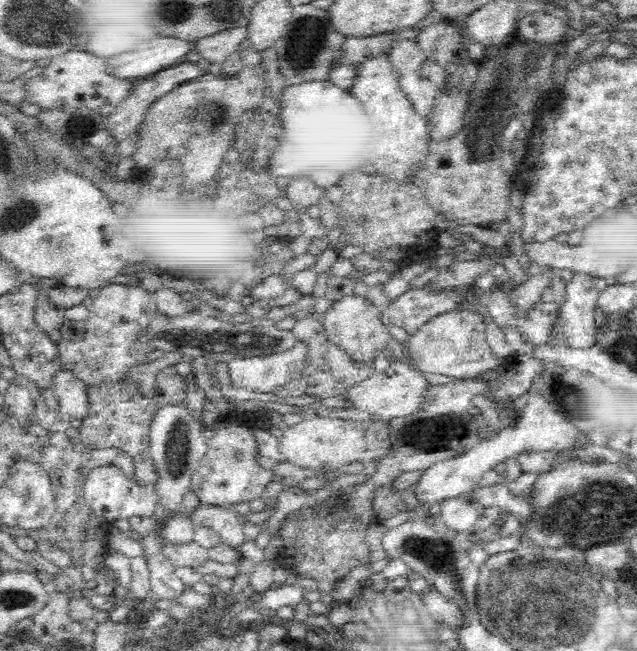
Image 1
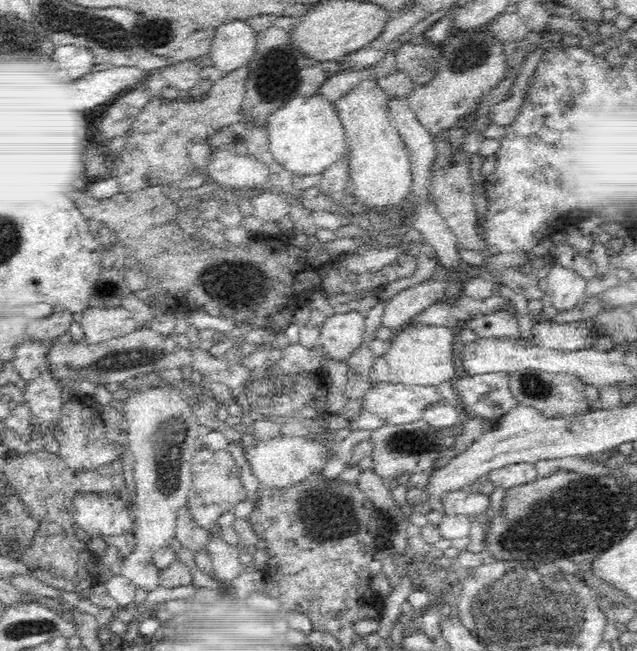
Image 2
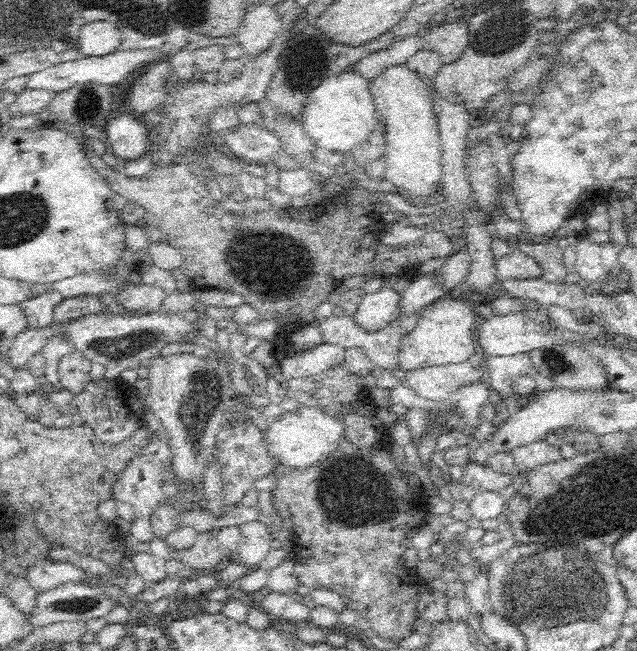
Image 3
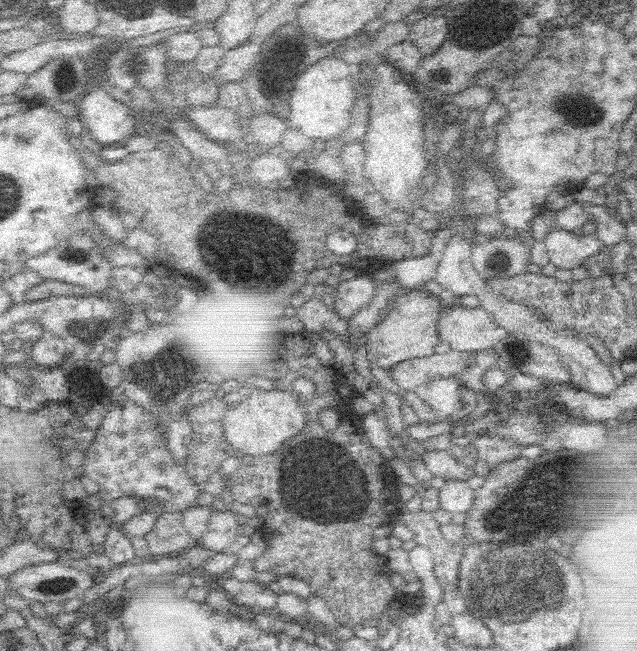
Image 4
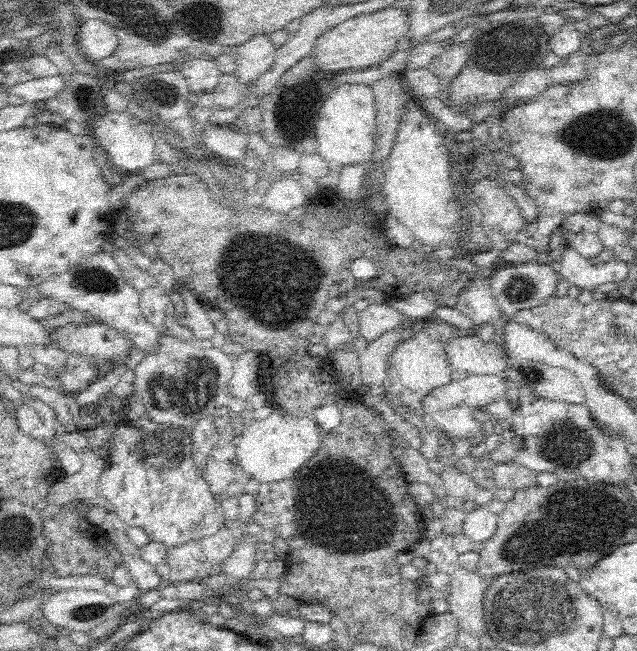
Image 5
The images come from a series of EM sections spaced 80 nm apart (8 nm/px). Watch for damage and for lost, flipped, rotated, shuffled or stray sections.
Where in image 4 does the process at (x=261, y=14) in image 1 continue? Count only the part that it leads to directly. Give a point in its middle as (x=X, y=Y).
(x=235, y=27)

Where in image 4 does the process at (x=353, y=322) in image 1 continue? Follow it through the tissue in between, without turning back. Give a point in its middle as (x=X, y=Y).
(x=354, y=294)

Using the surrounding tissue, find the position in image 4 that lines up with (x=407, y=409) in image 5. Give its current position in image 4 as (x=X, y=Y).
(x=387, y=384)

